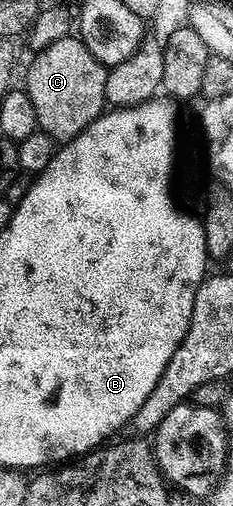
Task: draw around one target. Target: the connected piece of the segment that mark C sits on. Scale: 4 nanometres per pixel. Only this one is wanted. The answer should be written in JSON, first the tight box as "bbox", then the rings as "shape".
{"bbox":[24,36,107,144],"shape":[[[77,36],[56,40],[56,44],[48,44],[48,48],[37,51],[33,57],[24,89],[36,107],[38,129],[65,144],[83,134],[107,109],[107,67],[88,52]]]}

